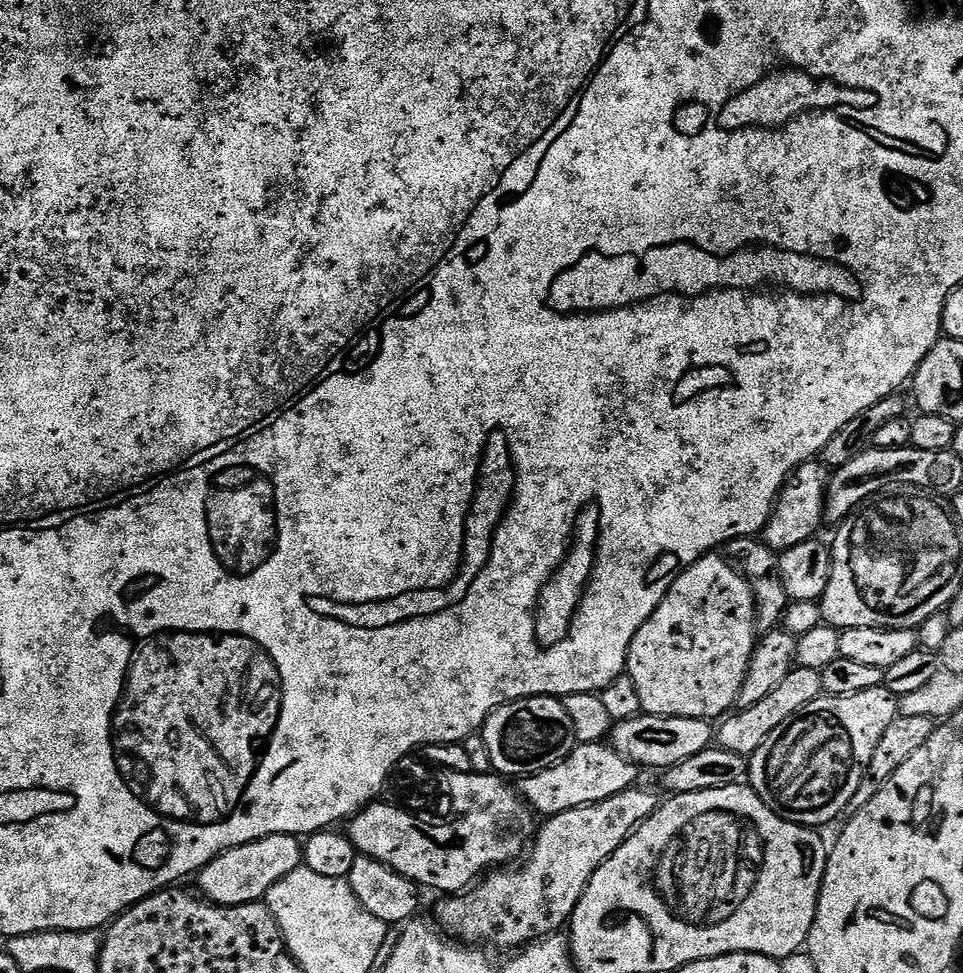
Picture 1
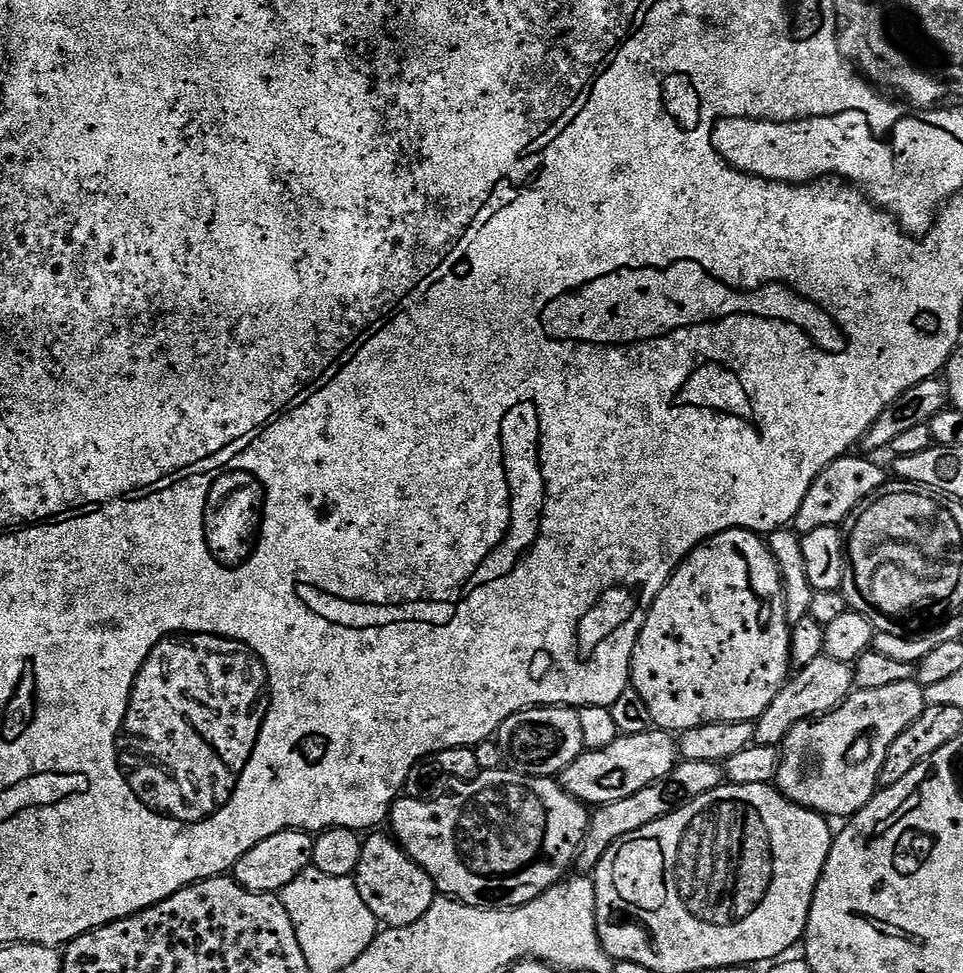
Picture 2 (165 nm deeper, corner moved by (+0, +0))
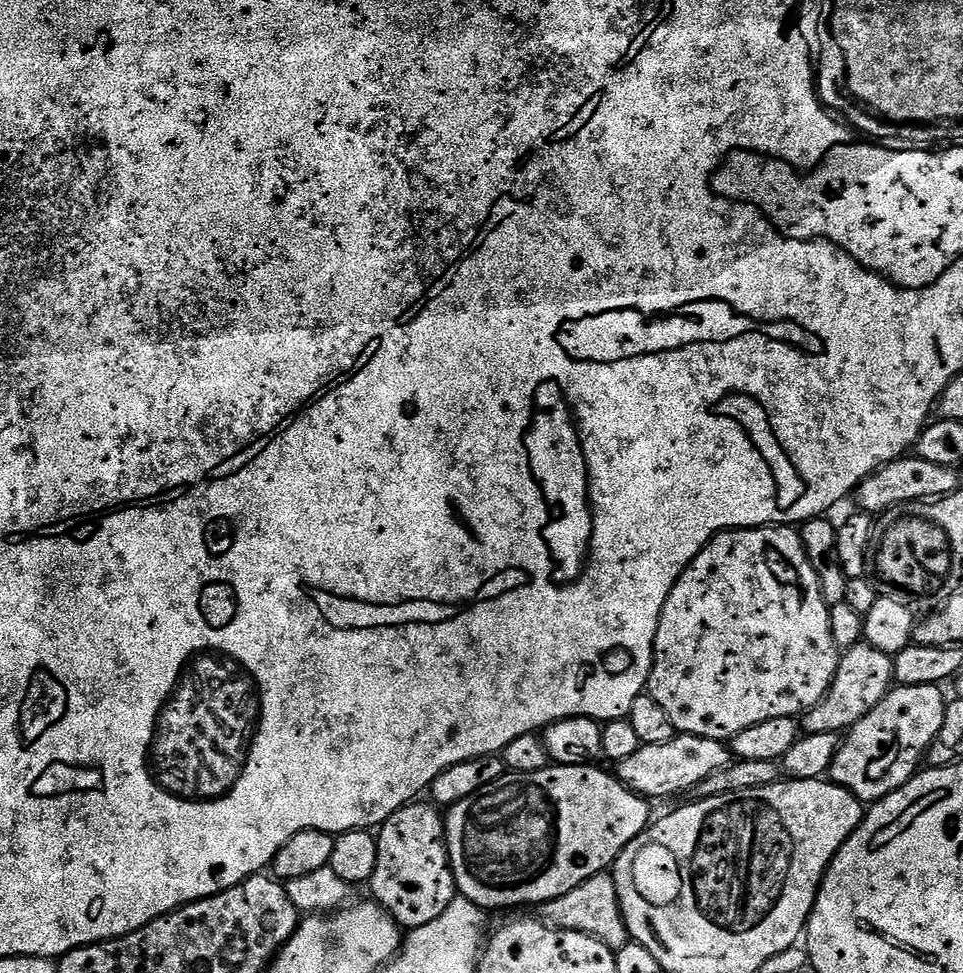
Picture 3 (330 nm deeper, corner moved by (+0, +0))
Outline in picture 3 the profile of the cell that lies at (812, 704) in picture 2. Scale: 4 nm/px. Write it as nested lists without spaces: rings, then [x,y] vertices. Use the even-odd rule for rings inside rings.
[[[863,642],[847,649],[841,655],[840,665],[836,668],[832,685],[824,697],[802,716],[802,728],[807,734],[847,733],[848,729],[862,719],[893,687],[892,657],[882,650],[874,650]]]

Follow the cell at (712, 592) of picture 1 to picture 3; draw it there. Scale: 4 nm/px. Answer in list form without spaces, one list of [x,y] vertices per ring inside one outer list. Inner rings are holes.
[[[769,526],[717,532],[676,579],[676,585],[670,590],[662,606],[656,642],[652,646],[652,673],[648,676],[647,695],[652,696],[654,702],[666,712],[666,717],[677,733],[725,742],[742,734],[742,730],[750,730],[750,726],[758,726],[758,722],[770,722],[783,716],[799,717],[824,697],[826,690],[832,685],[836,668],[840,665],[841,653],[832,641],[828,622],[829,607],[820,594],[818,576],[810,566],[810,560],[795,527]]]

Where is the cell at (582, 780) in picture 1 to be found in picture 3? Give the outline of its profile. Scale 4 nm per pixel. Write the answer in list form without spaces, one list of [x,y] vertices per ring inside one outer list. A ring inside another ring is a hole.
[[[676,734],[672,740],[662,742],[661,744],[643,744],[634,754],[630,754],[630,758],[619,761],[618,778],[623,782],[631,792],[637,796],[645,798],[653,798],[652,796],[676,796],[679,792],[688,793],[694,790],[698,782],[702,782],[706,778],[710,778],[710,774],[714,774],[718,770],[722,770],[730,762],[730,748],[723,740],[715,740],[714,738],[702,738],[701,736],[686,736]]]

